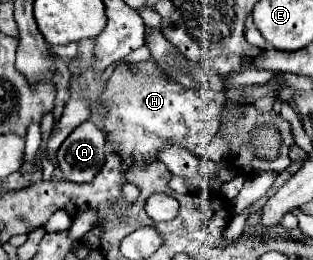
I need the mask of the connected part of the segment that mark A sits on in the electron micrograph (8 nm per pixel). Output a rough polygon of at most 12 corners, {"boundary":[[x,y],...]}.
{"boundary":[[83,121],[59,147],[63,179],[91,181],[105,165],[105,131]]}

